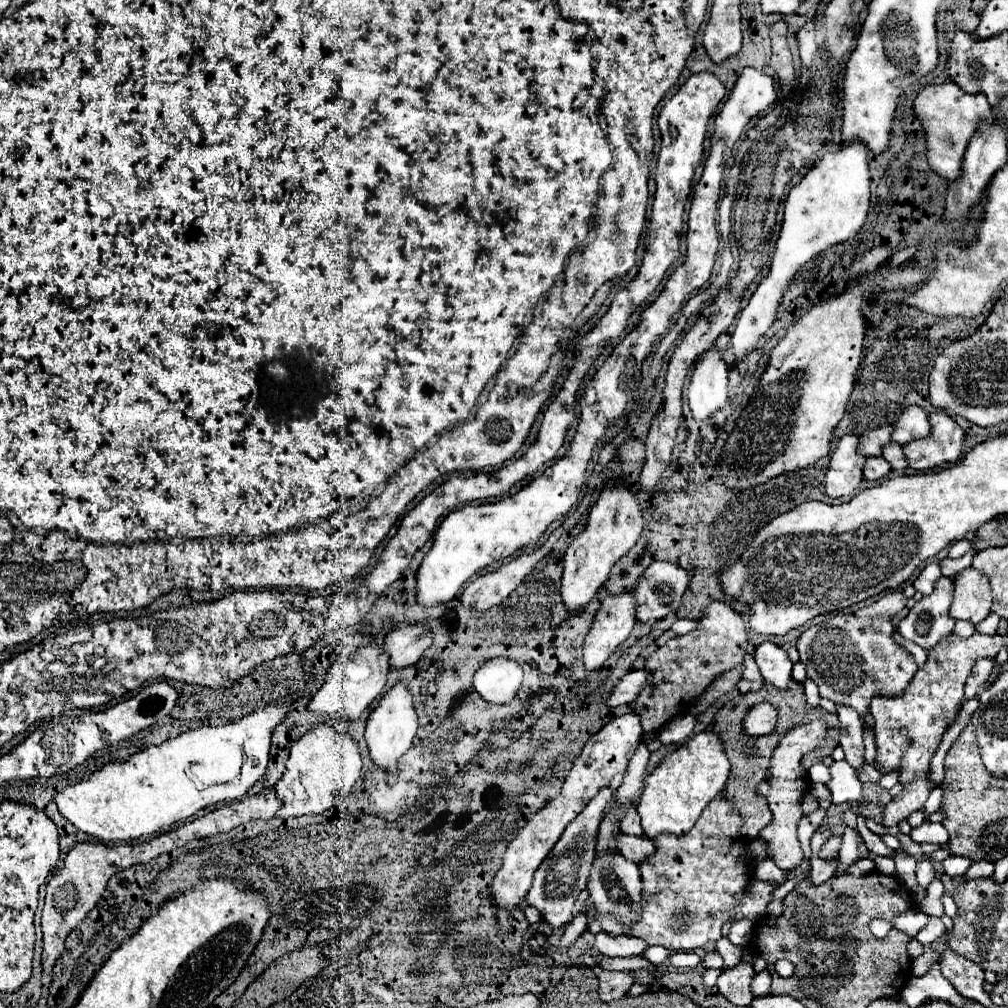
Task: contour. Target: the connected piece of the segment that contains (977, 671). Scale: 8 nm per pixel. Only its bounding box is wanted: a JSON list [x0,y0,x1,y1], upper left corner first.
[964,659,994,701]

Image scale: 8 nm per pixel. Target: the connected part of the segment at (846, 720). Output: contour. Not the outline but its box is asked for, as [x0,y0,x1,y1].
[838,705,864,771]

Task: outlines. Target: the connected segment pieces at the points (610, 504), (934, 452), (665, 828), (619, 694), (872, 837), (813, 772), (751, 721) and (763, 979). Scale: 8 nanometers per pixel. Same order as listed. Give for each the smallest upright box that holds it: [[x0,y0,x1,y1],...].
[[560,483,644,615],[904,411,966,471],[638,731,730,839],[608,671,646,707],[857,815,892,857],[808,763,830,783],[742,703,774,735],[752,969,772,997]]

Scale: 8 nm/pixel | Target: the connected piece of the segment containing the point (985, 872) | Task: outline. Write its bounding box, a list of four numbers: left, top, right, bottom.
[964,861,994,881]

